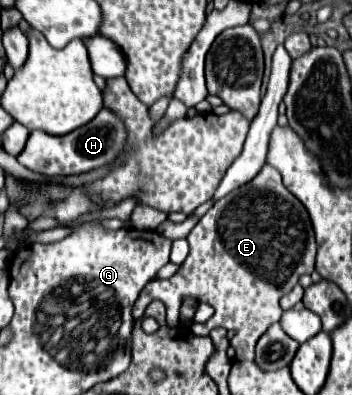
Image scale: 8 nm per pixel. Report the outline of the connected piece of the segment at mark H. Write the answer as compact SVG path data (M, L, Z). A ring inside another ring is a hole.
M102 109L90 123L62 137L48 135L44 131L32 131L22 153L16 159L20 165L44 177L70 177L110 165L124 149L124 143L126 143L126 129L122 121L112 111Z

